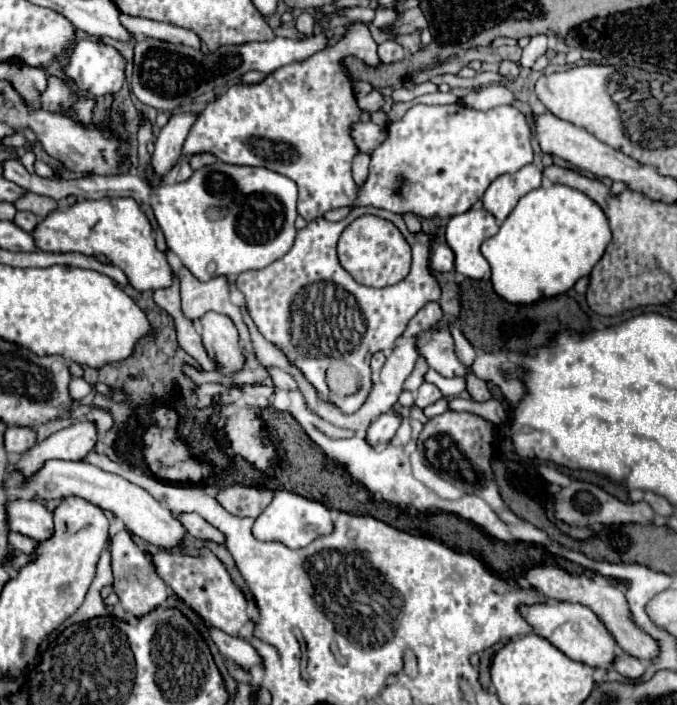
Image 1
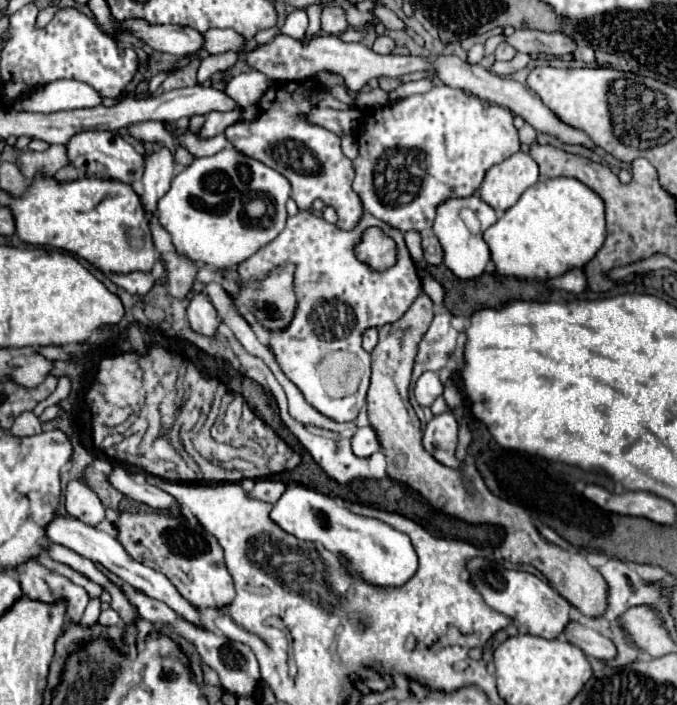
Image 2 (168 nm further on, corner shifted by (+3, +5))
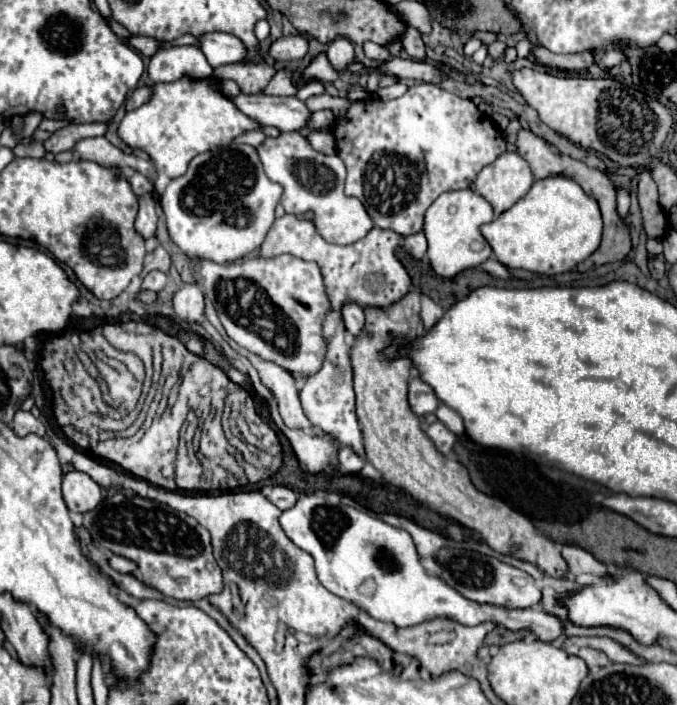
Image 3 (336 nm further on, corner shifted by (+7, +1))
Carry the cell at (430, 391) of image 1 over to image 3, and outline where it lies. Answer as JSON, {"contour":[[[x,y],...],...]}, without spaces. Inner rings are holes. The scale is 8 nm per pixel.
{"contour":[[[413,378],[409,382],[409,406],[417,416],[423,416],[423,414],[435,412],[439,406],[439,400],[423,380]]]}

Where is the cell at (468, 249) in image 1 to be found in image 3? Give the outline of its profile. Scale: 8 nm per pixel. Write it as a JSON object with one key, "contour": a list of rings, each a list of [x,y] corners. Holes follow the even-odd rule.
{"contour":[[[463,188],[463,190],[443,192],[429,206],[429,210],[425,214],[425,224],[423,224],[423,232],[429,242],[427,258],[431,262],[431,268],[443,278],[453,278],[459,272],[463,272],[467,268],[475,268],[481,262],[485,262],[491,256],[491,246],[481,236],[479,228],[481,228],[481,224],[487,224],[493,218],[495,216],[493,216],[491,204],[475,190]]]}

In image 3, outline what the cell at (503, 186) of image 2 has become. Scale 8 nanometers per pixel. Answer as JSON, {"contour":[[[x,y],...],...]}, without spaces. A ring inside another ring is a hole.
{"contour":[[[505,152],[477,174],[475,190],[493,206],[495,216],[499,216],[523,198],[533,182],[529,164],[517,152]]]}

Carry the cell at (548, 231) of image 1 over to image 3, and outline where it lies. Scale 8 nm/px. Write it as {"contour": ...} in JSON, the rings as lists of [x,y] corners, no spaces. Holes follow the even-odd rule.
{"contour":[[[565,176],[537,180],[525,198],[493,222],[481,226],[481,234],[501,264],[547,276],[567,272],[591,256],[601,242],[601,230],[603,220],[597,200],[589,198],[577,182]]]}

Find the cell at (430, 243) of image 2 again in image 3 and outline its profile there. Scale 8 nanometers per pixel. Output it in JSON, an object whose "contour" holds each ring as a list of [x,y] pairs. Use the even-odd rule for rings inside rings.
{"contour":[[[417,232],[417,234],[411,234],[405,238],[403,242],[405,250],[415,256],[415,258],[423,258],[425,252],[427,252],[427,240],[425,240],[425,234],[423,232]]]}

